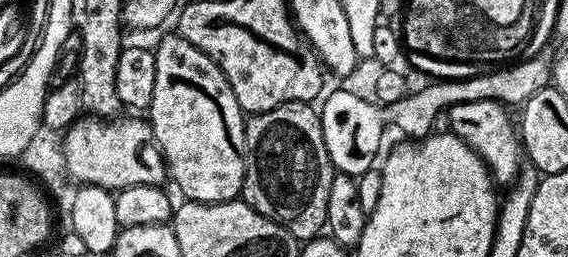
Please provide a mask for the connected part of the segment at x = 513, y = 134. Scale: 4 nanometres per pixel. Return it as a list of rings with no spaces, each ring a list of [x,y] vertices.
[[[478,100],[477,102],[461,102],[454,104],[446,113],[450,131],[459,136],[487,164],[491,175],[499,186],[507,186],[518,177],[521,171],[521,139],[517,131],[516,121],[506,107],[498,100]]]

